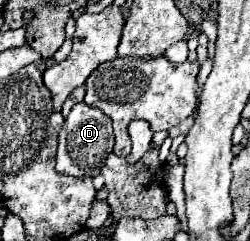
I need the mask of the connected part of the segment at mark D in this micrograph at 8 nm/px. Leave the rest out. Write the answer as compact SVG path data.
M75 103L71 113L65 119L65 125L59 133L57 147L57 171L67 175L99 175L105 157L113 151L113 127L111 121L101 109L87 103Z

